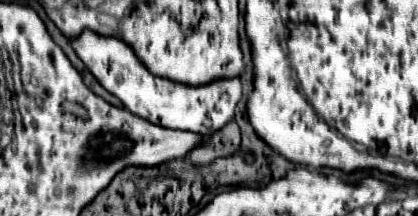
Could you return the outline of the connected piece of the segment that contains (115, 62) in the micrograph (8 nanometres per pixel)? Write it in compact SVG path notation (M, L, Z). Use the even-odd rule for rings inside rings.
M83 30L81 36L71 40L71 46L75 48L77 56L85 62L85 66L93 72L93 76L103 84L103 88L115 94L129 112L165 128L189 130L199 132L203 136L211 136L233 120L235 108L243 94L241 78L215 80L197 88L159 78L137 60L129 44L115 36L101 36L97 32Z

